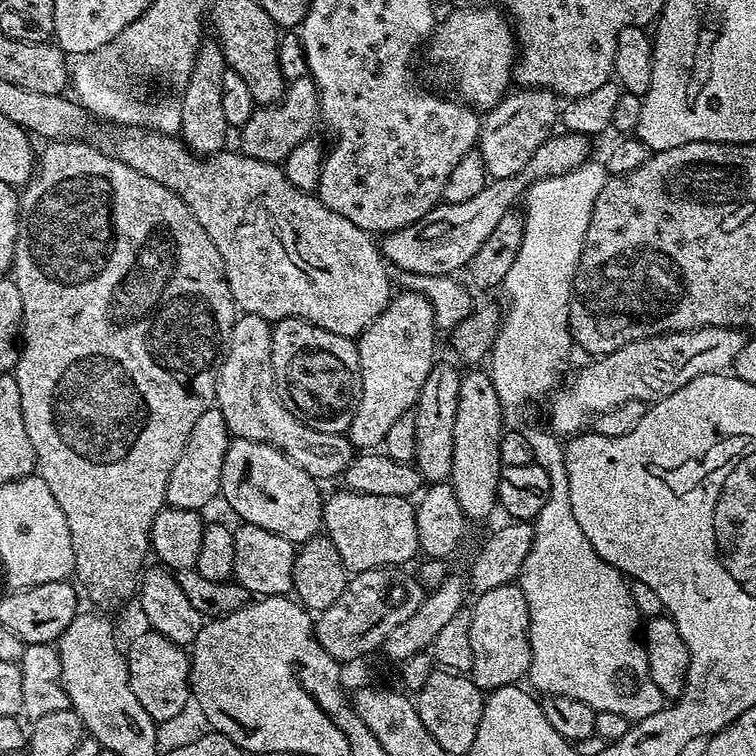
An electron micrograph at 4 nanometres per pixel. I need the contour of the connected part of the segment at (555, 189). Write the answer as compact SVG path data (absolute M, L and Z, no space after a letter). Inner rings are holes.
M589 162L561 176L542 178L531 184L524 193L522 244L518 250L518 258L514 258L514 266L510 266L510 274L506 274L502 283L502 289L508 295L508 309L504 308L500 317L500 329L497 330L486 371L492 377L494 390L498 393L500 411L504 413L504 428L531 440L534 463L542 466L546 474L550 474L550 498L546 498L546 506L542 506L535 518L533 544L522 562L518 577L522 594L526 594L528 637L532 651L527 679L532 680L531 687L537 693L573 696L586 702L597 712L611 710L614 714L622 714L629 722L635 722L659 712L665 707L666 698L658 690L658 686L654 686L654 678L650 678L648 673L640 633L642 617L632 607L629 581L623 572L607 564L594 550L594 546L590 546L590 542L586 542L586 534L582 534L578 521L574 519L574 510L570 506L570 478L566 478L564 444L554 438L551 431L543 432L538 425L531 424L523 412L523 408L535 396L557 387L561 379L560 371L564 368L564 355L570 350L573 351L572 335L568 329L572 279L584 249L584 239L590 226L594 202L598 202L598 194L602 194L602 186L608 178L609 173L603 163Z

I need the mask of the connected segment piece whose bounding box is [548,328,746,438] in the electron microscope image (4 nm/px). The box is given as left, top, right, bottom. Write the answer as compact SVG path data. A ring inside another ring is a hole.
M699 328L689 332L663 332L661 336L638 338L638 342L630 342L610 354L597 356L588 362L592 364L586 365L569 384L561 383L551 393L552 405L548 408L551 431L557 437L571 438L589 427L588 412L609 412L611 408L617 408L619 404L631 400L655 402L674 394L674 390L682 390L686 382L694 382L694 378L702 378L702 374L727 373L735 365L738 354L742 354L745 339L745 333L739 328Z

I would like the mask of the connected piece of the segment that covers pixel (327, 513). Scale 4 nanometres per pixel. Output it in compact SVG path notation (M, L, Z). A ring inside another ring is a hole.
M339 490L324 501L323 531L338 546L344 565L349 573L355 574L378 567L395 568L407 565L407 560L415 561L420 552L418 542L418 522L416 521L416 504L407 496L387 496L386 494L362 494L351 490Z

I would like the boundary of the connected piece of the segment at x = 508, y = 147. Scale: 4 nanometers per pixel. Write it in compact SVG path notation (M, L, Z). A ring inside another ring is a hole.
M517 89L505 95L481 121L477 151L483 160L485 173L491 179L513 177L526 166L526 162L542 142L553 135L553 126L559 121L560 102L548 89Z

